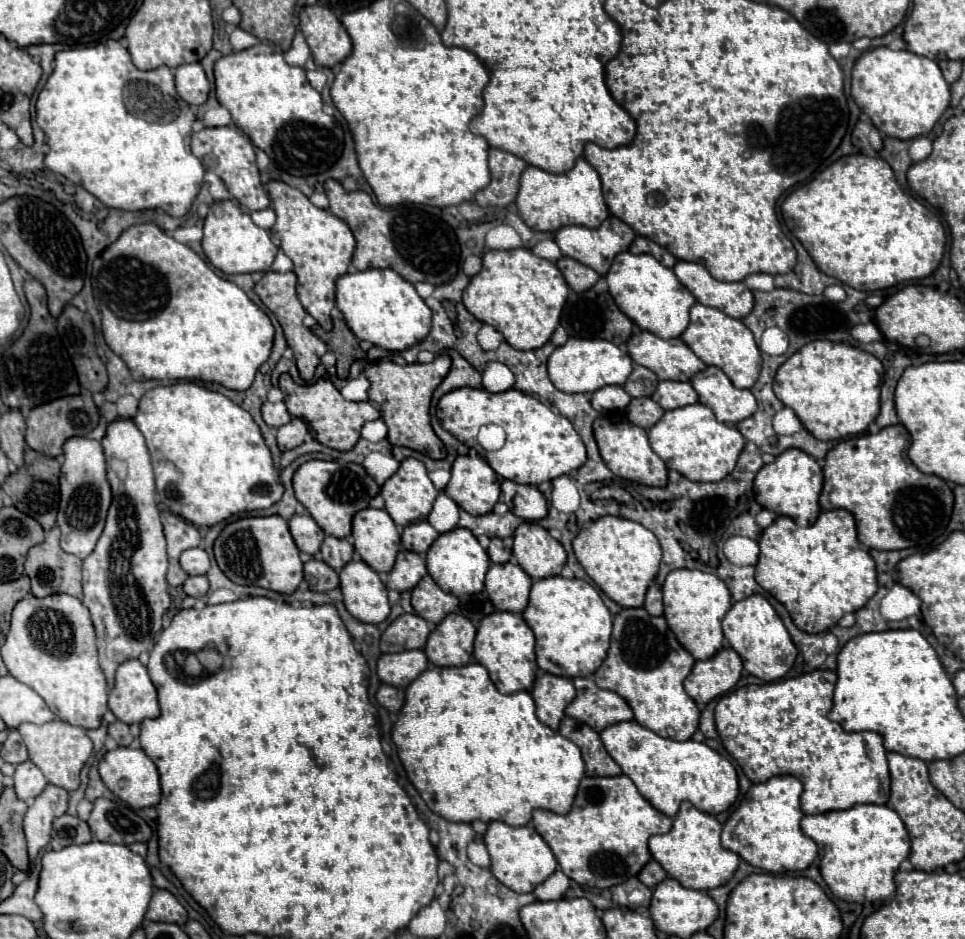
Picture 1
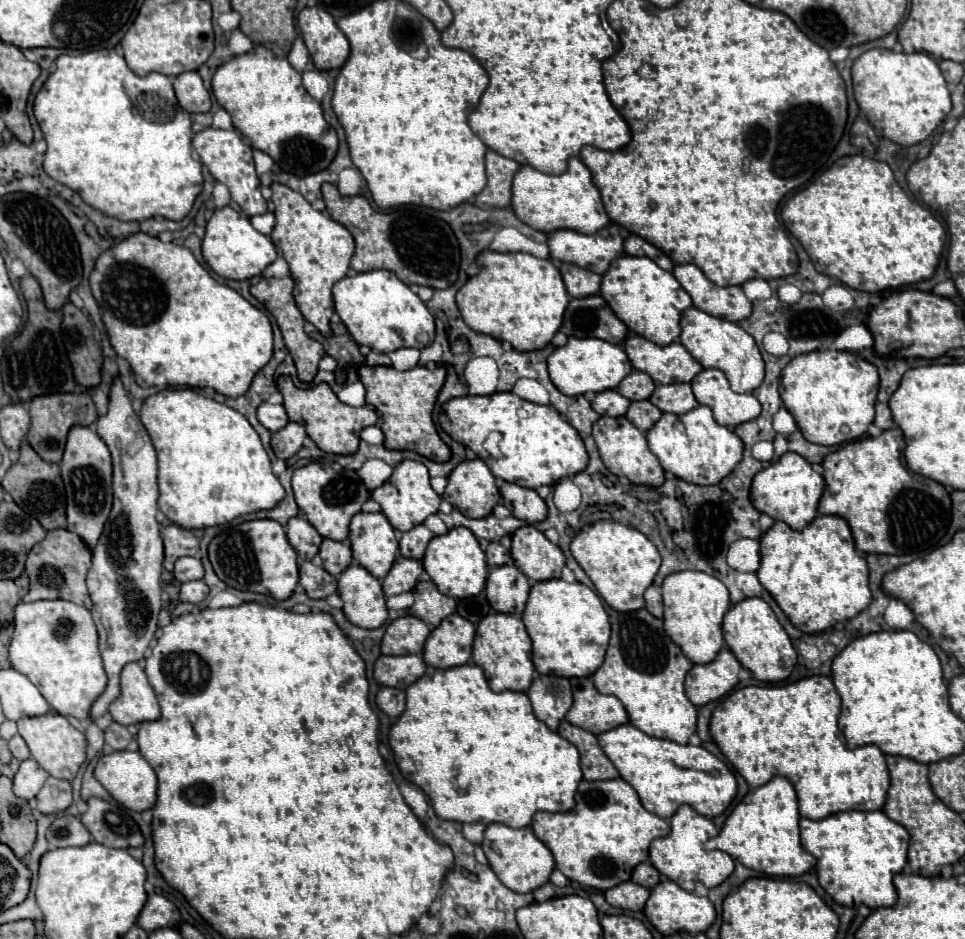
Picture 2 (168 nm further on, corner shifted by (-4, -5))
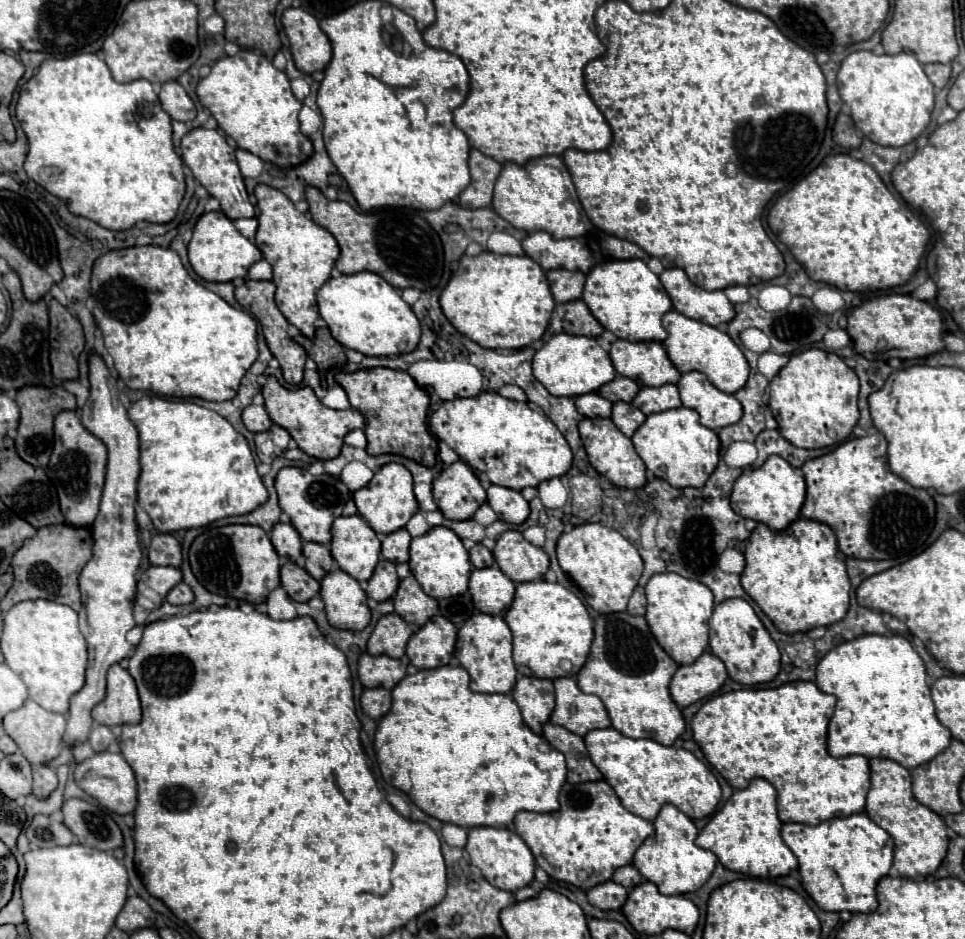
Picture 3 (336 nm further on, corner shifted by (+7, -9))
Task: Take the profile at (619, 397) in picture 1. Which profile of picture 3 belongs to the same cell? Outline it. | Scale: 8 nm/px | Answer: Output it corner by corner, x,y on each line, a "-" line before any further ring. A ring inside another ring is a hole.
591,392
591,394
585,394
585,396
577,396
575,398
575,406
585,418
609,418
611,416
611,408
613,408
613,404
609,400
605,400
603,396
599,396
597,392

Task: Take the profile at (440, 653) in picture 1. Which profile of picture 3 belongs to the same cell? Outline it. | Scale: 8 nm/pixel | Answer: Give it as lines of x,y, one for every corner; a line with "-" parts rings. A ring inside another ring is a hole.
433,616
429,624
421,626
421,630
409,638
407,644
409,662
419,670
445,666
453,658
455,642
457,626
443,616

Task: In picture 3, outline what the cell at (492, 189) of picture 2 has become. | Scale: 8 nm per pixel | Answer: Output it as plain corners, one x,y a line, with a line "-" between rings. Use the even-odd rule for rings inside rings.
471,150
469,154
469,170
471,184
459,194
459,204
463,208
485,208
493,202
493,188
497,176
501,172
501,164
479,150

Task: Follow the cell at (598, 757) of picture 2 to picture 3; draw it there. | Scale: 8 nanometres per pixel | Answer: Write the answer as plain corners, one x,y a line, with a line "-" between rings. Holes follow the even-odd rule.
547,722
543,726
543,736
553,744
553,748
557,748
559,752
565,754
567,760
567,768
569,768
569,776
567,780
571,784
581,784
581,782
595,782
595,780
603,780
603,774
599,772
599,768
591,762
585,742
581,736
555,726
551,722

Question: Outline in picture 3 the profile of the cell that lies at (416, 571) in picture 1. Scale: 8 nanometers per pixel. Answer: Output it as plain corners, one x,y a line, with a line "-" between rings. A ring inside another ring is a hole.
381,558
365,592
375,602
383,602
383,600
389,600
395,594
397,586
399,586
399,576
397,576
395,564

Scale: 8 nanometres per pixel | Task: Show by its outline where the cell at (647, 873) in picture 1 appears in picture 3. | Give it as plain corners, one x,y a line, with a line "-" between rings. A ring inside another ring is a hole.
623,866
623,868
617,868
617,872
613,874
613,882
625,886
627,890
633,890
635,886
639,886
643,882
639,870
635,866

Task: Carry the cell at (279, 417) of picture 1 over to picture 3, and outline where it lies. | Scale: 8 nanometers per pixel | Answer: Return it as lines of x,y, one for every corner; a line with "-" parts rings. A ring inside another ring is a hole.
251,404
243,412
243,424
245,424
247,430
257,434
257,432
267,432
273,422
271,422
271,418
269,418
269,414
267,414
267,410
263,406

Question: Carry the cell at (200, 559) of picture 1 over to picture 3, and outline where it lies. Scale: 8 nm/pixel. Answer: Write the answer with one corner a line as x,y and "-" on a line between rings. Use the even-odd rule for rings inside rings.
151,566
147,568
137,586
137,604
141,604
147,610
153,610
159,606
159,602
165,600
167,592
183,580
183,574
179,568
173,566
-
151,592
155,592
151,596
-
157,600
157,602
155,602

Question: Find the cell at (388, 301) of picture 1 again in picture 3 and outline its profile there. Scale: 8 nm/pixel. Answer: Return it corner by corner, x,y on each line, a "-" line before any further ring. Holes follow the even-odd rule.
375,272
329,278
317,292
316,302
333,338
345,348
353,348
365,356
399,356
413,352
419,344
421,326
411,306

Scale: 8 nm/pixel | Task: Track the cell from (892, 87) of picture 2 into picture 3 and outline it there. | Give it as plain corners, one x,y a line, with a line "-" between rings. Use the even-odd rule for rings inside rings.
867,50
851,52
837,72
837,84
841,100
851,108
855,129
875,144
881,146
905,146
913,142
929,124
935,106
933,84
919,60
909,54
883,54
877,56

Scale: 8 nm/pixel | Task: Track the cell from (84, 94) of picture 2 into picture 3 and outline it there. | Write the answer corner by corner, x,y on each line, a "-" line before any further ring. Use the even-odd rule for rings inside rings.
81,52
81,54
73,54
73,56
63,58
48,57
39,66
39,72
21,88
19,102
17,102
17,120
21,122
21,128
29,138
29,154
27,154
27,160
25,160
27,176
31,180
35,180
39,186
43,186
47,192
65,200
67,208
73,214
85,216
85,218
89,218
89,220
93,220
93,222
97,222
97,224
101,224
103,228
109,228
109,230
129,230
131,226
135,226
141,220
155,222
155,224
167,224
175,218
177,208
179,208
179,204
183,200
183,194
185,194
183,160
175,152
175,146
173,146
171,116
167,112
163,112
161,102
159,102
159,98
157,98
149,80
133,80
133,82
127,82
127,84
115,82
111,72
109,72
109,66
97,53

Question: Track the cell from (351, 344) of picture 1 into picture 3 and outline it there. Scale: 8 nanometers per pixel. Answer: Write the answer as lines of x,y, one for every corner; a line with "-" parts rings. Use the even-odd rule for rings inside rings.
317,328
317,334
313,340
303,340
301,342
309,354
309,358
315,360
315,364
321,370
329,370
329,368
341,368
347,364
347,356
343,346
331,336
329,328

